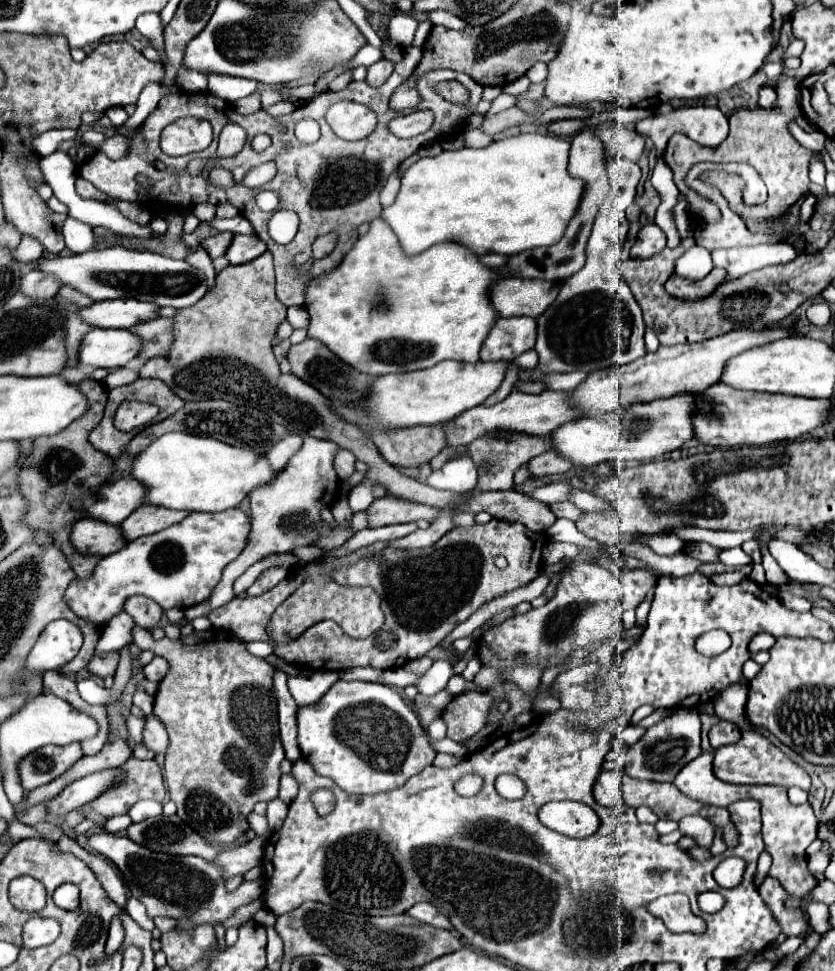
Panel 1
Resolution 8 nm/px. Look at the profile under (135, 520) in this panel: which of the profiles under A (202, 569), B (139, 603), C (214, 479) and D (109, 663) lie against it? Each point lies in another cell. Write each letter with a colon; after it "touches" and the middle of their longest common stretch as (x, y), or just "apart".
A: touches (160, 529)
B: apart
C: touches (167, 507)
D: apart

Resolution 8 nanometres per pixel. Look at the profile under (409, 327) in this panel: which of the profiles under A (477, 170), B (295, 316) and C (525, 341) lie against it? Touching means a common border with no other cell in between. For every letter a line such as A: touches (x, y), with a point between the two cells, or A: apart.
A: touches (428, 247)
B: touches (308, 316)
C: touches (487, 332)

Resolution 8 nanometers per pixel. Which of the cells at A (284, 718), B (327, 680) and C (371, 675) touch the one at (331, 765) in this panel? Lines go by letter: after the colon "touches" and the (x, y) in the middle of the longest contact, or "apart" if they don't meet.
A: touches (296, 732)
B: touches (320, 697)
C: touches (359, 680)

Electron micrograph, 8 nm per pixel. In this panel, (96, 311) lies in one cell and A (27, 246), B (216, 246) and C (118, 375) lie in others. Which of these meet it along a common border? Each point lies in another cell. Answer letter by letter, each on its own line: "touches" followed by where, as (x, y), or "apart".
A: apart
B: apart
C: apart

